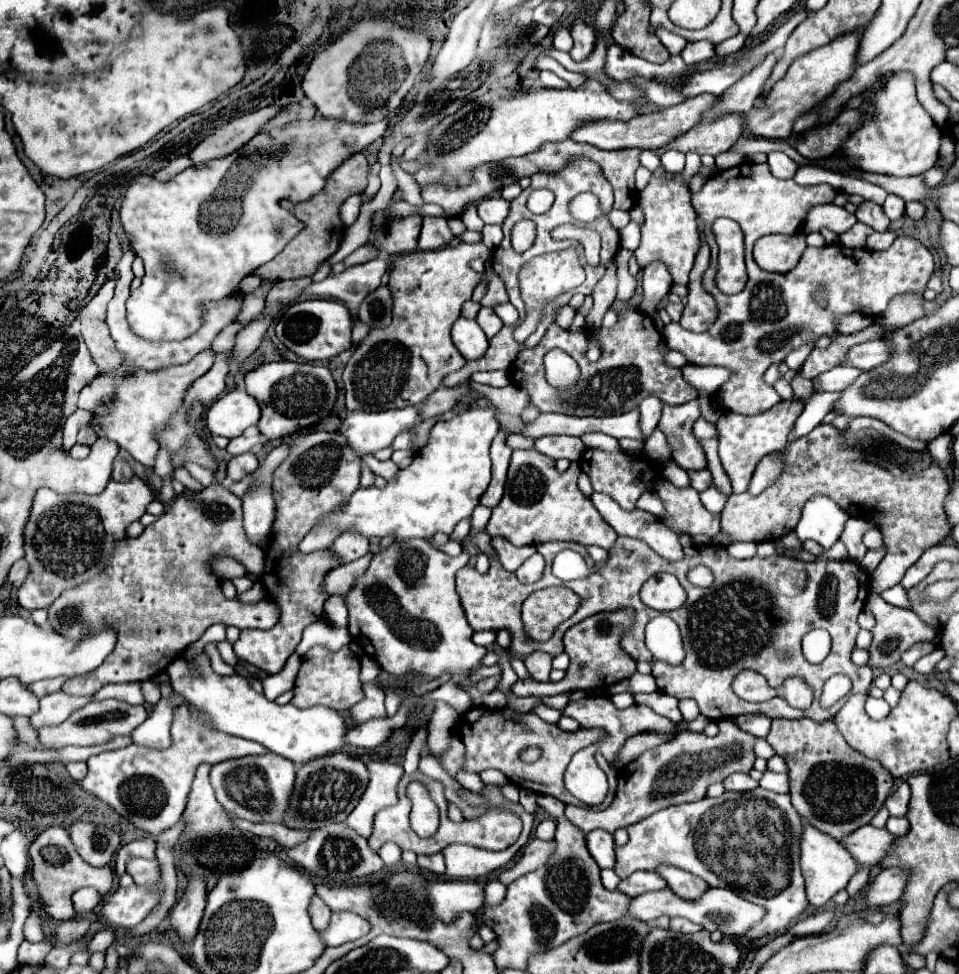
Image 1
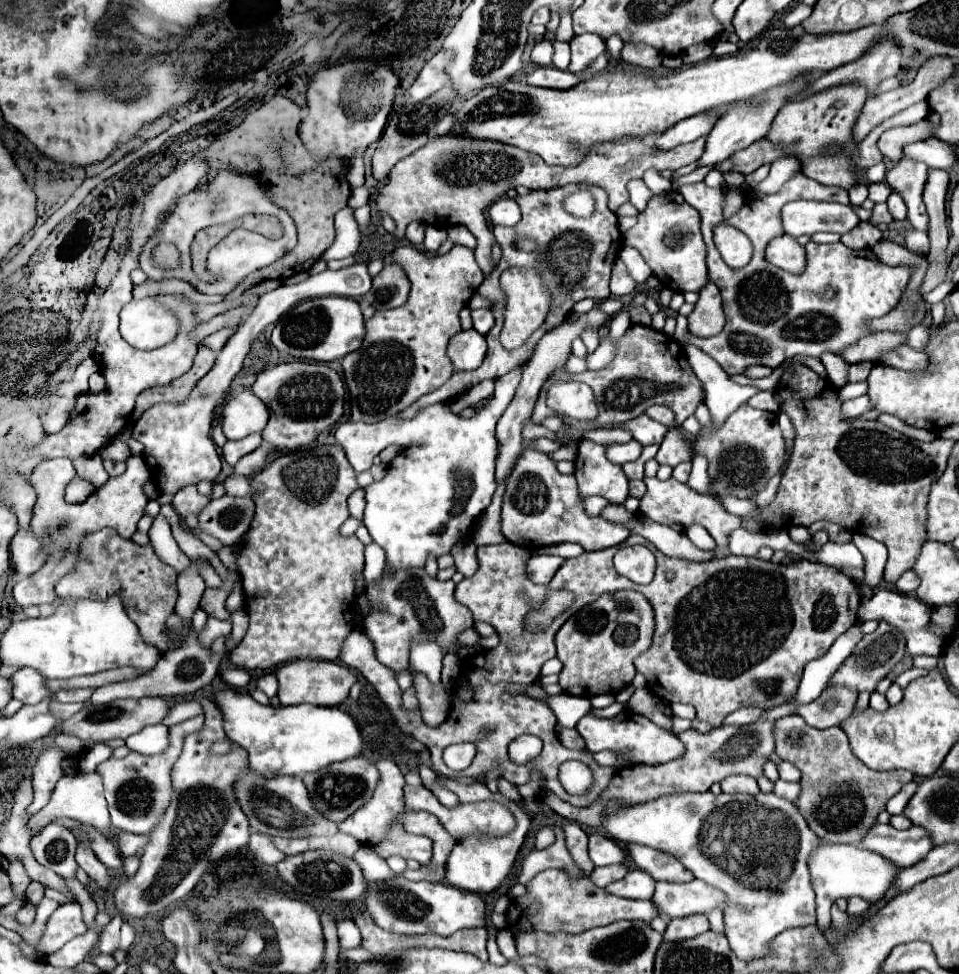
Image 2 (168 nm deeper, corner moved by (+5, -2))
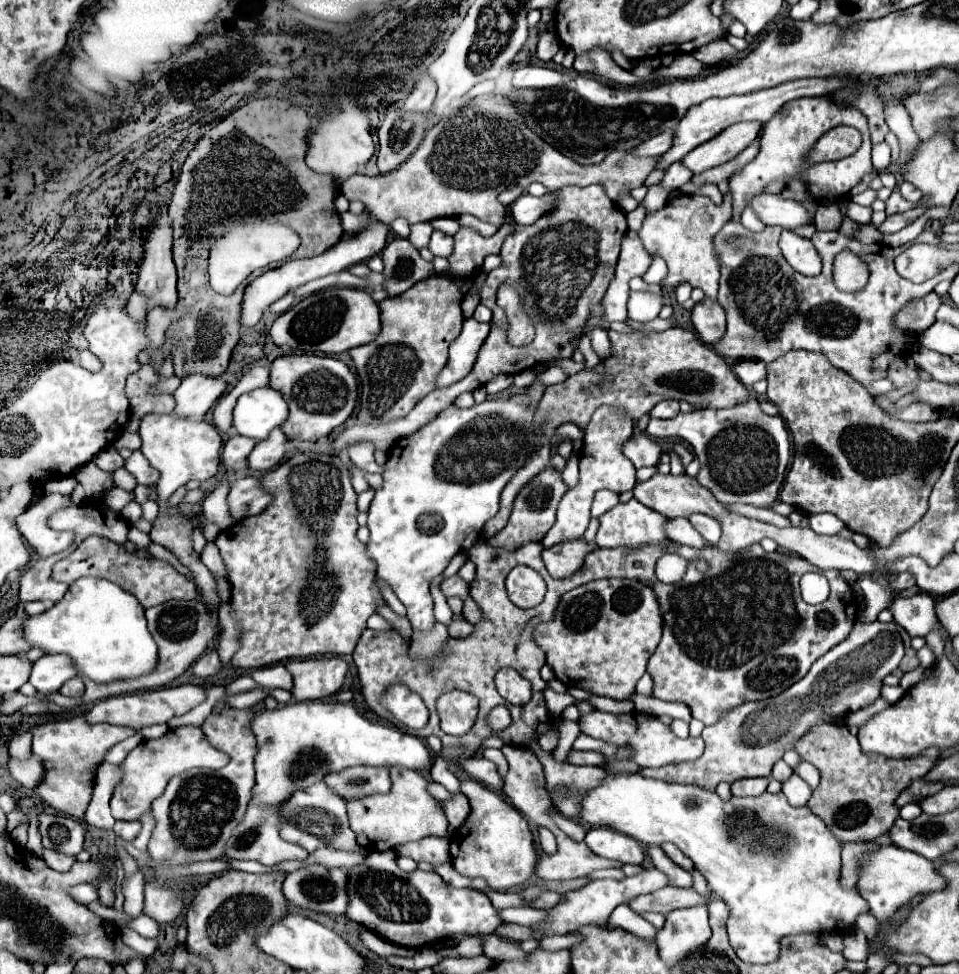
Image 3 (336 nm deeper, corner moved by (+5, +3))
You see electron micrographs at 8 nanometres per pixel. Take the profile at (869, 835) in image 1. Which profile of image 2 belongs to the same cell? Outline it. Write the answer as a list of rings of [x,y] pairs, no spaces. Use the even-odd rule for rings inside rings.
[[[875,825],[861,841],[861,847],[895,861],[899,867],[911,867],[915,861],[927,857],[933,849],[933,841],[929,831],[919,825],[911,825],[905,831],[899,831],[893,825]]]

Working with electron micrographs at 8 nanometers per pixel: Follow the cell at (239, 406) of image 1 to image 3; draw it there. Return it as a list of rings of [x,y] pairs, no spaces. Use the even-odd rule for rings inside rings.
[[[255,388],[241,394],[233,410],[233,428],[241,436],[265,440],[287,418],[287,402],[277,390]]]

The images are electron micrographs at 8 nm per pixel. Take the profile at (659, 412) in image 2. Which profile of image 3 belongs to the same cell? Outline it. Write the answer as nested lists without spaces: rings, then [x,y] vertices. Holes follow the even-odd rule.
[[[677,400],[659,402],[649,414],[651,414],[651,418],[675,418],[679,414],[679,402]]]

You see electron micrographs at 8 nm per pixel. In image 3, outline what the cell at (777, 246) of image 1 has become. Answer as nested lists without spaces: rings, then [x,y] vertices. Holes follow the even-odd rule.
[[[783,230],[779,248],[781,248],[785,260],[791,264],[791,268],[797,270],[799,274],[815,276],[821,272],[821,258],[819,258],[815,246],[811,244],[811,240],[801,238],[791,230]]]

